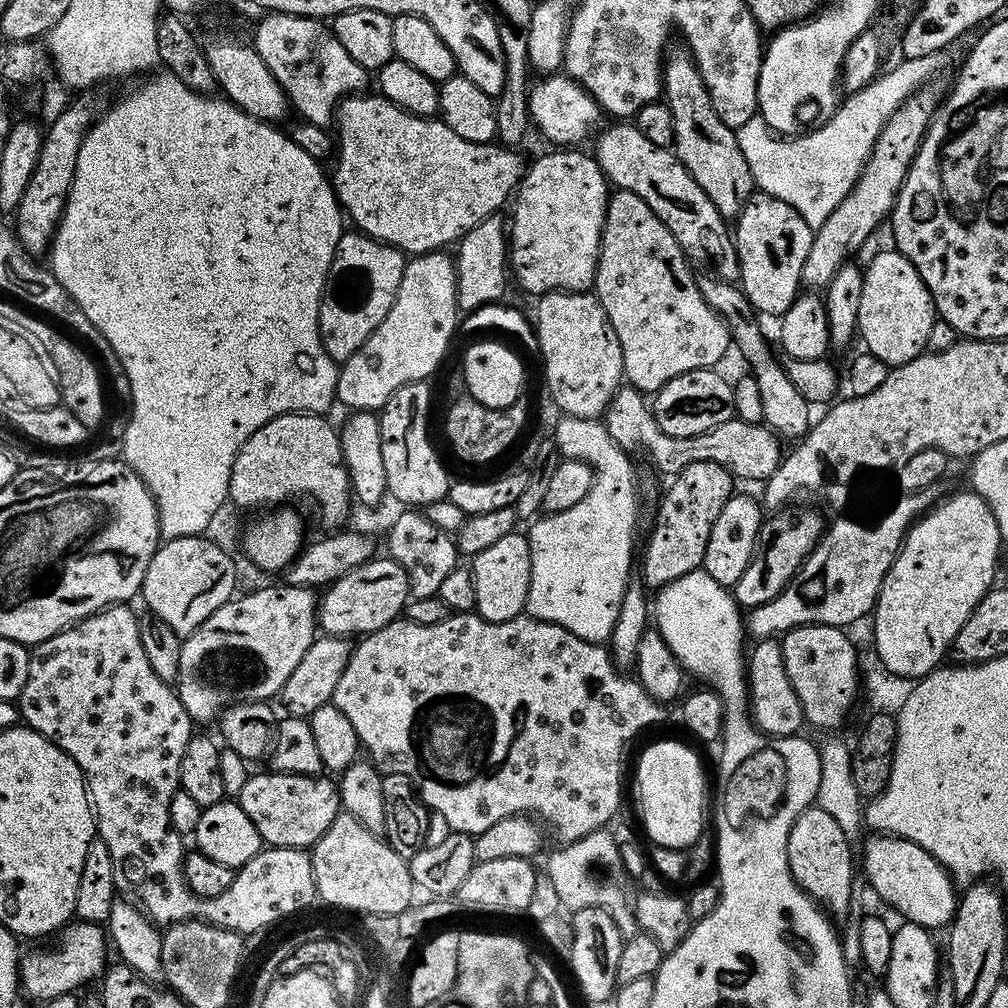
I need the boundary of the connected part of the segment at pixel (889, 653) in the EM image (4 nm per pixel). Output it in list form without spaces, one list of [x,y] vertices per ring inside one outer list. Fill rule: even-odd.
[[[965,490],[965,492],[958,493],[957,496],[950,497],[949,500],[943,500],[944,499],[941,499],[935,507],[925,512],[924,515],[909,528],[908,535],[904,537],[904,545],[900,548],[899,554],[894,558],[894,562],[882,582],[874,609],[874,651],[876,650],[877,654],[880,655],[880,658],[878,658],[879,663],[883,665],[885,670],[892,671],[895,675],[902,675],[912,681],[917,681],[941,667],[943,660],[940,659],[942,659],[947,652],[949,655],[950,649],[956,643],[958,630],[962,630],[962,626],[966,626],[966,618],[970,618],[974,606],[978,606],[980,599],[993,587],[994,581],[992,581],[992,579],[996,576],[996,559],[999,558],[1000,548],[1002,548],[998,522],[994,522],[994,514],[990,510],[990,506],[986,506],[986,502],[977,492]]]

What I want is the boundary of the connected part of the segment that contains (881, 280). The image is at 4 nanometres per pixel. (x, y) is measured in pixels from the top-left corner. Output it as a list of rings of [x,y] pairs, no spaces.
[[[880,252],[864,268],[862,299],[858,309],[858,336],[870,354],[882,358],[889,366],[905,364],[925,351],[930,326],[937,320],[936,307],[926,282],[902,253]]]

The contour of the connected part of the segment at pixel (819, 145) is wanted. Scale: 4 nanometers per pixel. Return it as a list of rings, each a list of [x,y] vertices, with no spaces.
[[[970,31],[959,36],[955,45],[943,52],[926,54],[926,58],[901,59],[900,64],[894,65],[889,72],[888,69],[881,71],[862,90],[847,93],[829,120],[799,136],[781,138],[758,114],[752,116],[745,125],[735,129],[735,134],[738,150],[742,150],[742,158],[746,158],[746,166],[750,166],[753,185],[759,191],[794,205],[801,203],[804,188],[816,188],[820,195],[817,206],[824,208],[825,213],[832,212],[856,185],[884,123],[915,92],[925,87],[939,68],[946,67],[951,60],[959,61],[975,44],[976,37],[977,33]]]

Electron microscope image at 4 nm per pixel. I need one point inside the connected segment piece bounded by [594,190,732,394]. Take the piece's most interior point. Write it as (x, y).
(665, 327)

